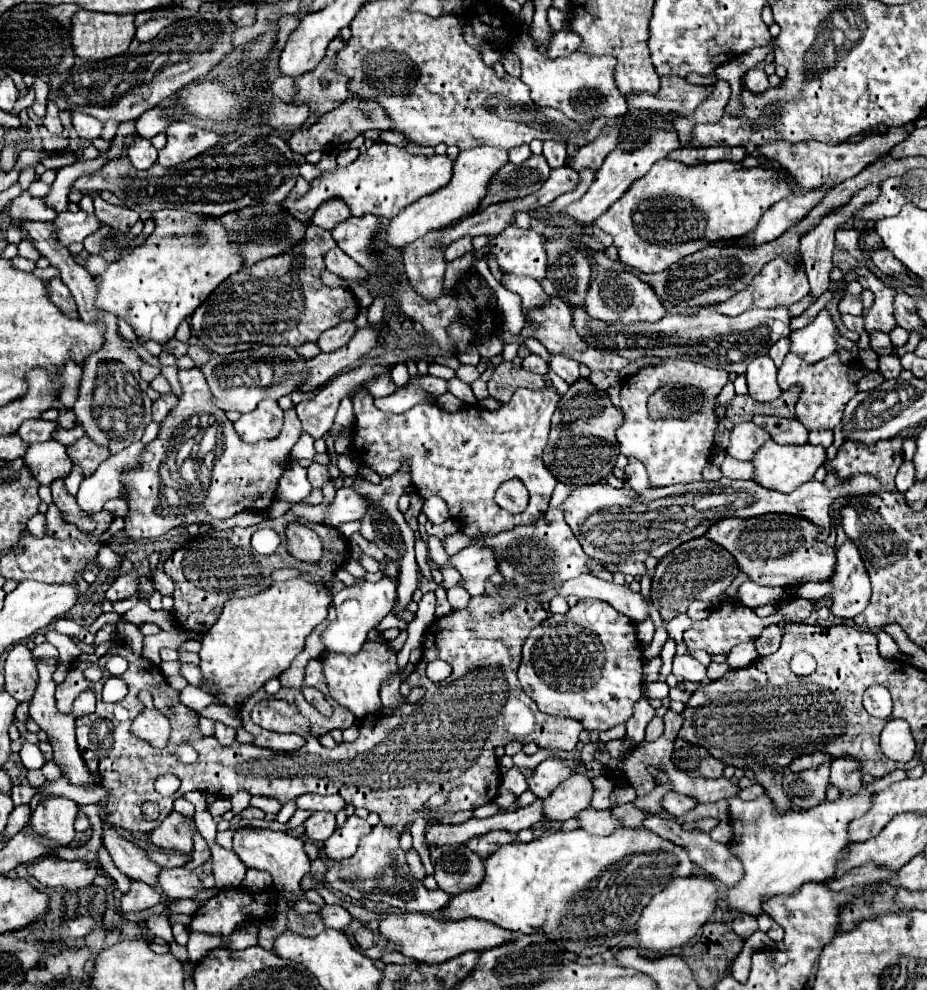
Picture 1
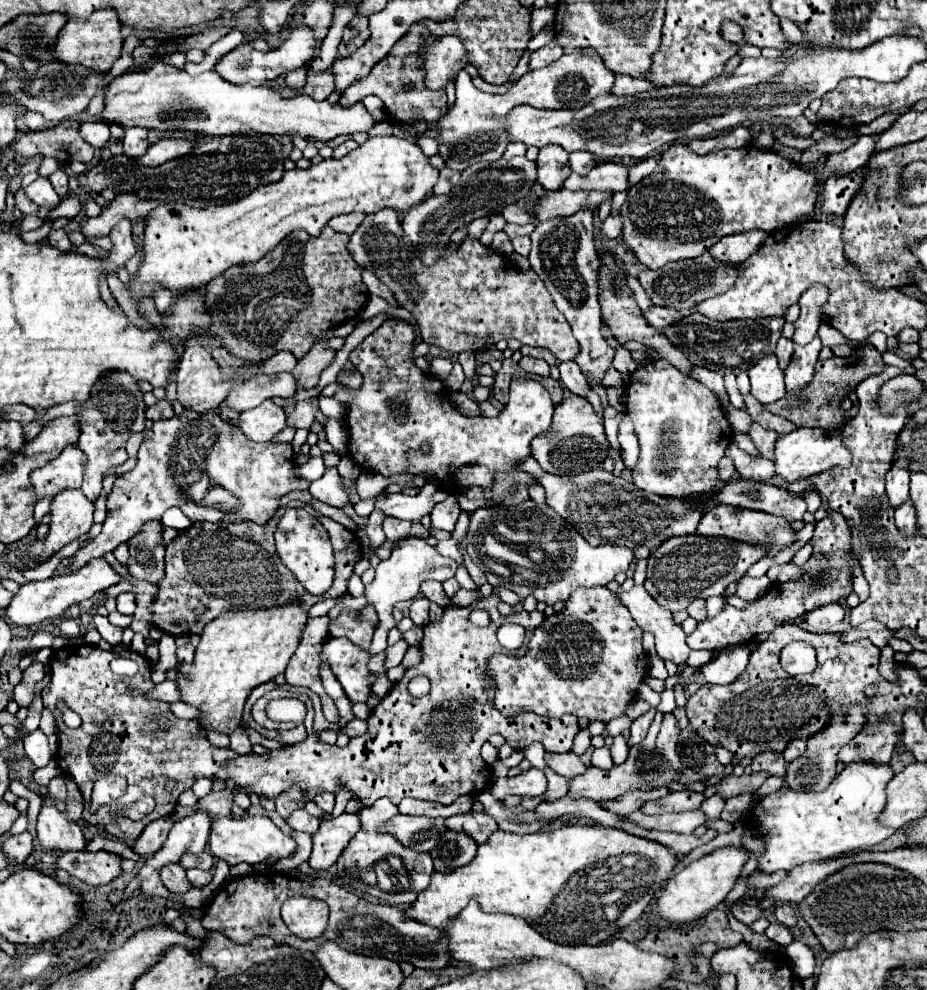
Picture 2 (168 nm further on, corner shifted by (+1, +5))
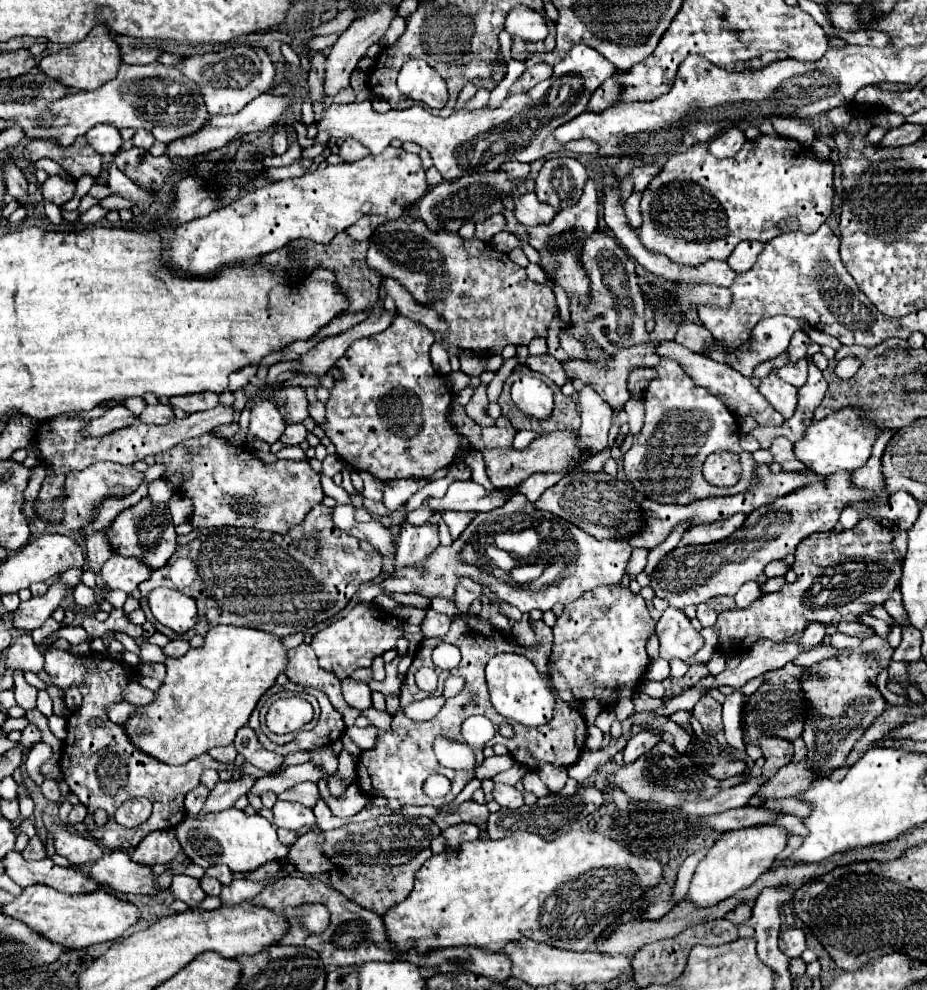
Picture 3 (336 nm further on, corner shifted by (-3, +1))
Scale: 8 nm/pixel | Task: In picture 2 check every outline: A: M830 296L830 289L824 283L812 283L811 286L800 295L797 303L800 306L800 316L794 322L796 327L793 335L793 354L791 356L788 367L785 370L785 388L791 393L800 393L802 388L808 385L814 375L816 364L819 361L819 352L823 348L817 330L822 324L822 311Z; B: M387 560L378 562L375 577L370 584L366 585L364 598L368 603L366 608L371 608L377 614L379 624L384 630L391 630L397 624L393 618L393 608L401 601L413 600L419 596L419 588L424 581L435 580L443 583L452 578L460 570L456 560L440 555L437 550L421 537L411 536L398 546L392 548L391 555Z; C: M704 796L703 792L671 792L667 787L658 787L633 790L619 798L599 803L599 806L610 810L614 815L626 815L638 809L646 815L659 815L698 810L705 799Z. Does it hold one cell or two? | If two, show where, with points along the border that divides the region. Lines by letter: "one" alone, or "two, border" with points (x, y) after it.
A: two, border (817, 333), (807, 343), (799, 344), (795, 341), (793, 342)
B: one
C: two, border (670, 792), (656, 799), (645, 801), (638, 808)

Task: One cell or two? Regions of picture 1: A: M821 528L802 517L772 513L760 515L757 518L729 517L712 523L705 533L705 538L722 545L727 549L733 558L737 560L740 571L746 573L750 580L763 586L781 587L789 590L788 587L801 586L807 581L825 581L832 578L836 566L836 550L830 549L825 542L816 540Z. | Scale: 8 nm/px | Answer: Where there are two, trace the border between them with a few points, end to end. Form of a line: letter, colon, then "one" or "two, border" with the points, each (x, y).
A: one

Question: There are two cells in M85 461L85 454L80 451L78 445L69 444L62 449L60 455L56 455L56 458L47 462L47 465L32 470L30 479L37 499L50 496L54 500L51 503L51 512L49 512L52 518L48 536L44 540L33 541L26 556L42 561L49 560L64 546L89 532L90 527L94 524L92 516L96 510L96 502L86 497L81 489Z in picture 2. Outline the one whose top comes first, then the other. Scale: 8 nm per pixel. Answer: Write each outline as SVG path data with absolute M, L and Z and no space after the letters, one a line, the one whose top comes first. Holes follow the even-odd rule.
M69 444L47 465L32 470L30 479L37 499L55 497L68 488L81 488L85 461L78 445Z
M68 488L61 490L58 495L53 497L51 503L51 524L48 536L44 540L35 540L29 546L26 556L31 556L32 559L49 560L56 552L60 551L64 546L79 538L83 534L89 532L90 527L94 524L93 514L96 510L95 500L89 499L84 495L81 488Z

